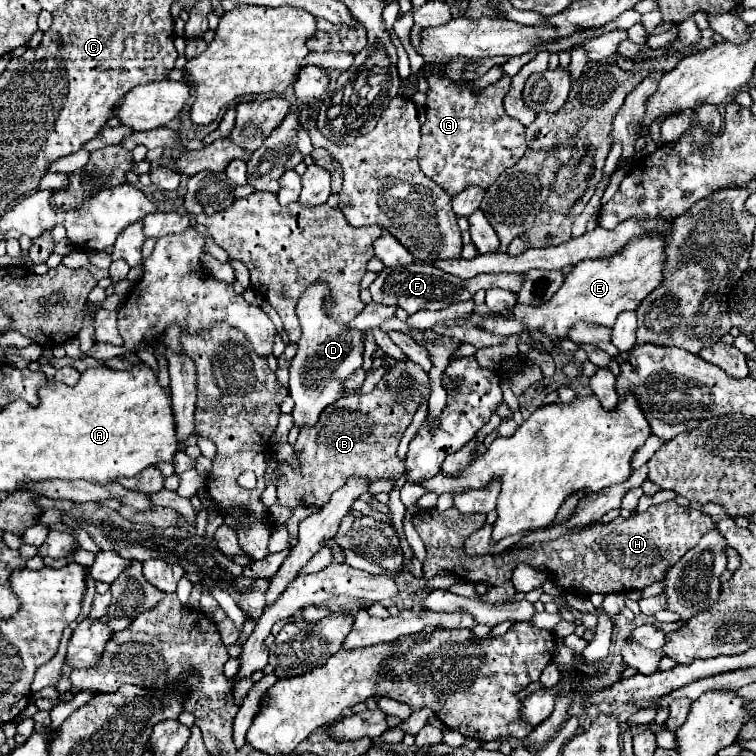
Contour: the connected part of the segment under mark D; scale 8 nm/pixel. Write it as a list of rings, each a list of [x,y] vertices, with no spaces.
[[[316,282],[302,294],[298,302],[298,318],[302,326],[302,338],[298,340],[298,354],[290,362],[290,396],[294,398],[294,424],[302,428],[310,428],[318,422],[318,416],[322,414],[324,406],[336,402],[342,396],[342,378],[350,376],[356,368],[362,366],[362,332],[348,330],[344,324],[332,322],[324,310],[324,298],[330,294],[322,282]]]

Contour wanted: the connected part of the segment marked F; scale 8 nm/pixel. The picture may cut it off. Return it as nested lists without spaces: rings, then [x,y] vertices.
[[[412,262],[410,266],[396,266],[396,268],[384,268],[378,278],[370,284],[372,300],[386,306],[398,306],[404,308],[408,314],[414,314],[418,310],[442,310],[450,304],[470,300],[480,288],[506,288],[512,292],[518,292],[522,286],[522,276],[518,274],[478,274],[474,278],[458,278],[452,274],[446,274],[444,270],[428,264],[428,262]]]

